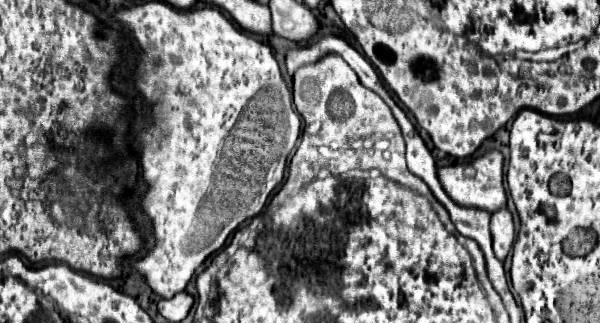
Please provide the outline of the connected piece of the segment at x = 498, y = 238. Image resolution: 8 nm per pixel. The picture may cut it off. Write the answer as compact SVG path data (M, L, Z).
M506 206L492 214L490 232L492 232L492 244L494 244L496 258L504 260L514 242L514 222L512 222L512 214L508 212Z

